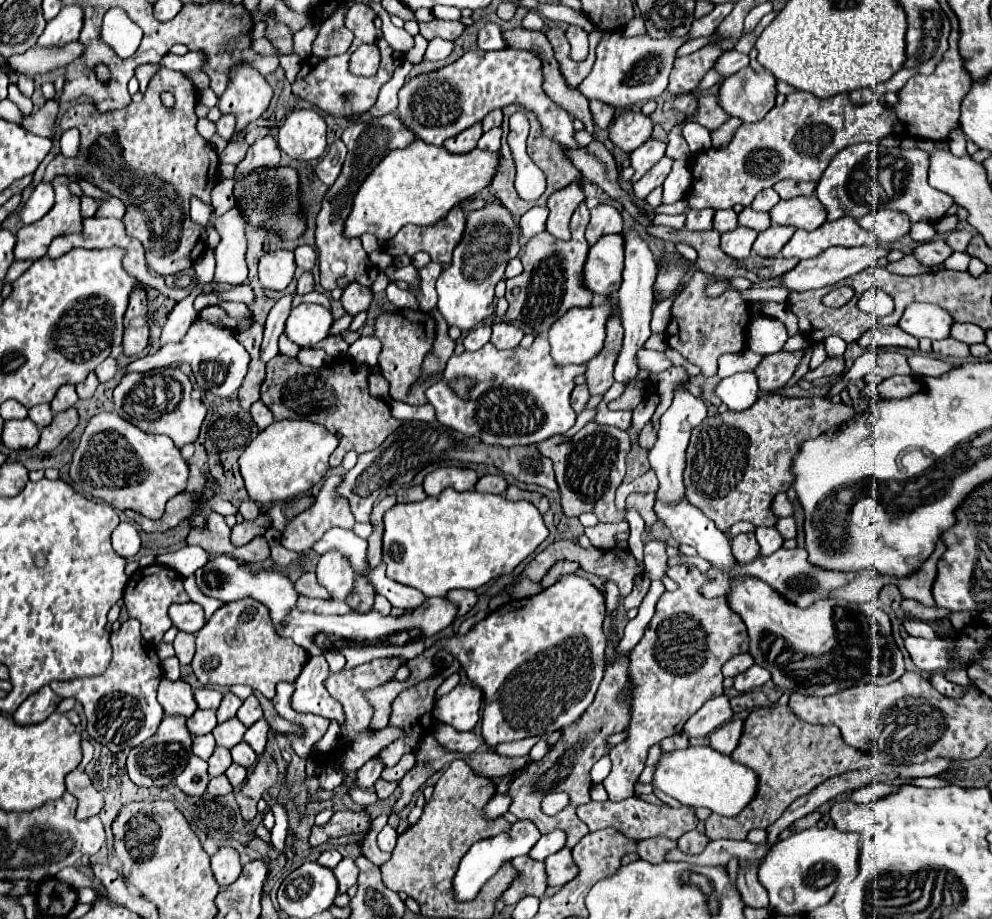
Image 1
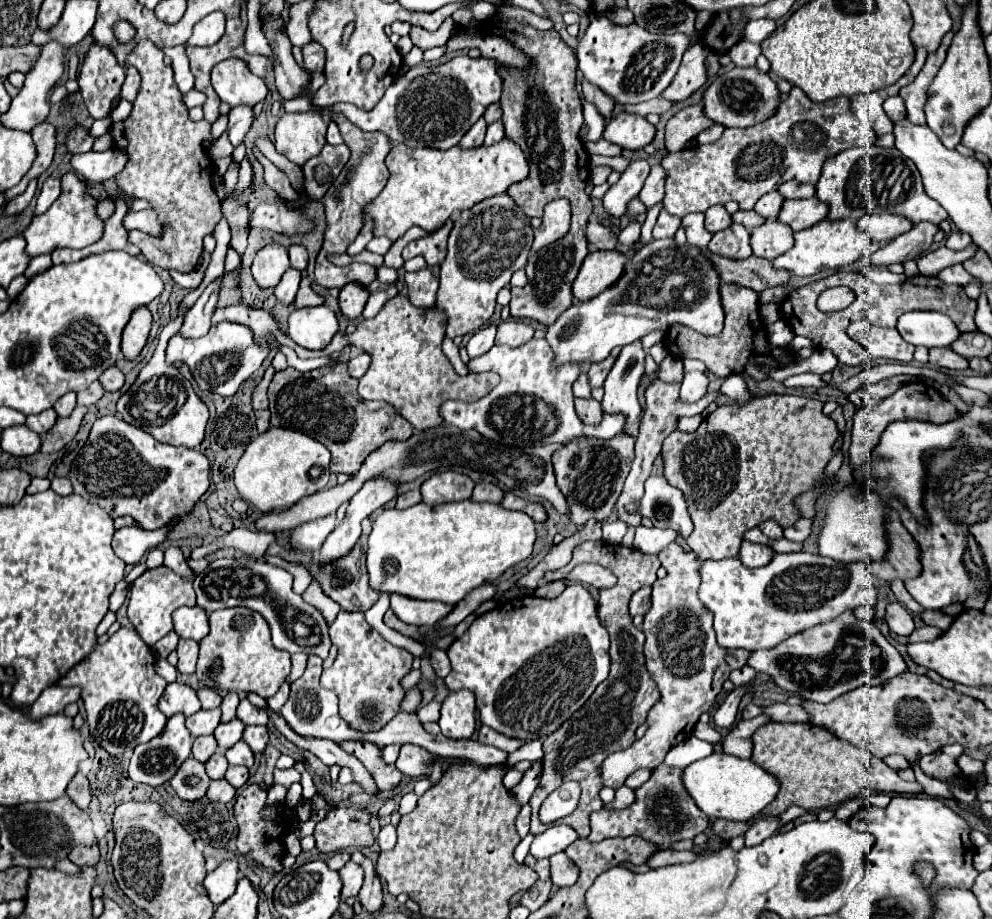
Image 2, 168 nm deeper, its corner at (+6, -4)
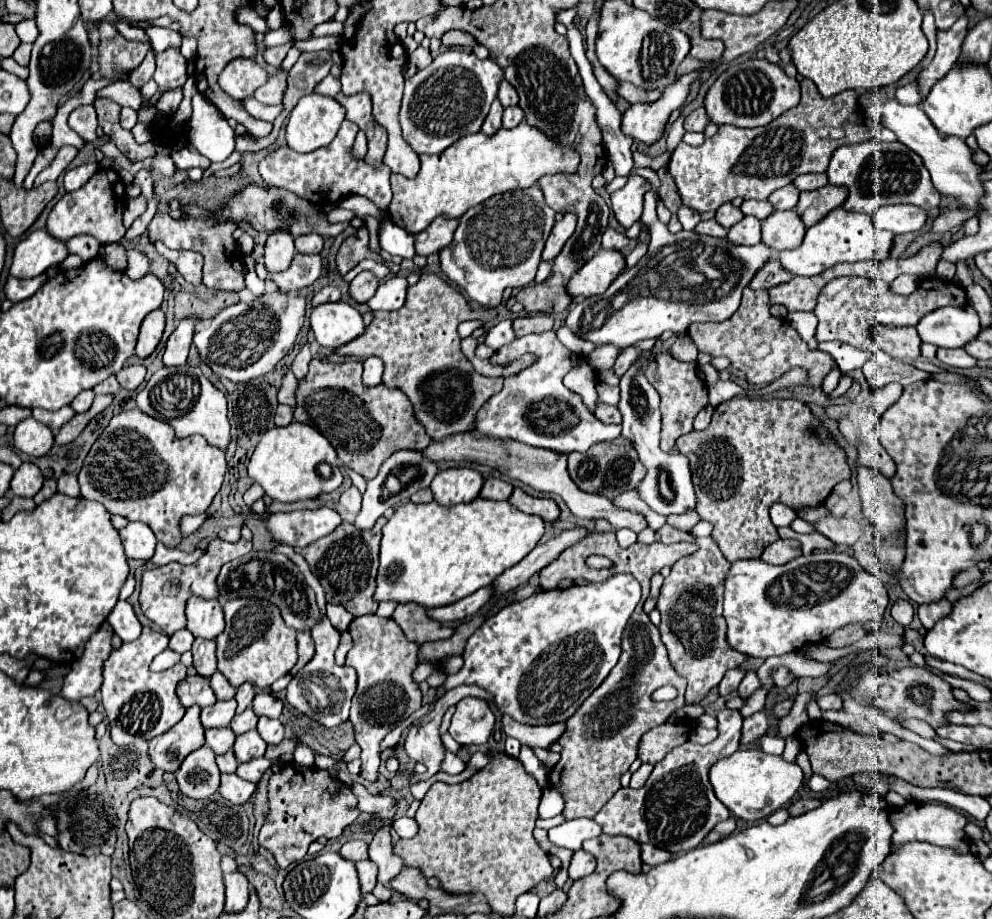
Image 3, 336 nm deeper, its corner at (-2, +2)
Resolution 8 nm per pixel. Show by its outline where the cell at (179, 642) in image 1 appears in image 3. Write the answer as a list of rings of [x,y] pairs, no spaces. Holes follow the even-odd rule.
[[[195,638],[193,642],[193,668],[209,678],[217,668],[217,658],[215,658],[215,642],[213,640],[205,640],[205,638]]]

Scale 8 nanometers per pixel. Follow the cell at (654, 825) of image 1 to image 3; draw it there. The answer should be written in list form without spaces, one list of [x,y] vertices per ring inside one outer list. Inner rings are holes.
[[[725,708],[719,712],[717,722],[717,740],[707,746],[691,746],[691,742],[685,742],[673,748],[659,764],[655,764],[649,780],[641,788],[619,788],[599,812],[597,824],[601,826],[601,830],[611,836],[629,836],[639,844],[651,842],[675,854],[679,850],[693,850],[715,828],[715,824],[727,820],[729,810],[713,794],[707,774],[711,764],[715,764],[723,756],[733,754],[739,748],[743,716],[739,710]]]

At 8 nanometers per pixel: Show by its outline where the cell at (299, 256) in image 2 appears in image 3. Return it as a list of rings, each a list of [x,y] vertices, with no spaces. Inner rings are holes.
[[[317,234],[297,236],[295,238],[295,250],[301,254],[319,254],[323,248],[323,238]]]

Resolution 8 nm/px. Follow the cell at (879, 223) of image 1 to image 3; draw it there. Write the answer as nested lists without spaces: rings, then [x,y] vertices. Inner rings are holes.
[[[897,204],[897,206],[881,206],[873,214],[875,226],[889,230],[893,234],[905,234],[921,230],[927,214],[919,206],[913,204]]]

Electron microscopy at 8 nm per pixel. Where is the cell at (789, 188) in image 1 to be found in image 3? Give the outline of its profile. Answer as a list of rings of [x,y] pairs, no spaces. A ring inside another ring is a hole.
[[[801,174],[793,180],[793,184],[803,192],[803,190],[817,190],[827,186],[827,174]]]

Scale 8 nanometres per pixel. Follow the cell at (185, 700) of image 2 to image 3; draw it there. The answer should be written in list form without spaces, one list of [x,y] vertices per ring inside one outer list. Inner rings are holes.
[[[187,676],[177,684],[177,698],[181,702],[181,706],[189,708],[189,706],[213,706],[217,702],[209,680],[203,676]]]

